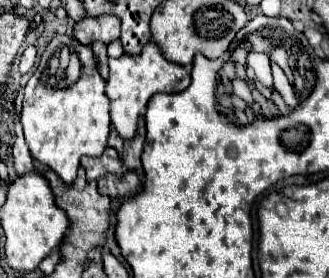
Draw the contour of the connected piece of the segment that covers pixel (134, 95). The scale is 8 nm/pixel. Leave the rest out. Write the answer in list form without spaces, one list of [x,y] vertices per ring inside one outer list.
[[[149,41],[139,55],[123,53],[117,59],[109,59],[109,79],[105,87],[105,95],[111,101],[111,123],[123,139],[131,139],[137,131],[137,119],[145,113],[149,99],[155,93],[179,93],[185,91],[191,83],[191,73],[187,67],[177,65],[165,59],[163,51]]]

